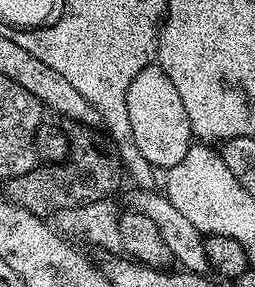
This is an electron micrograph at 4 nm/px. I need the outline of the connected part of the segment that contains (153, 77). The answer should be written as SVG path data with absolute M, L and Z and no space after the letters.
M151 65L140 69L136 77L132 77L132 85L128 85L124 119L128 124L128 135L134 138L134 147L142 154L146 163L154 167L169 169L176 166L184 158L184 153L192 146L188 112L184 109L184 101L172 85L172 77L162 67Z

